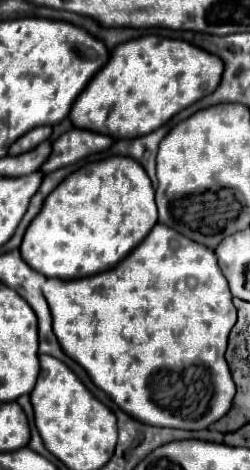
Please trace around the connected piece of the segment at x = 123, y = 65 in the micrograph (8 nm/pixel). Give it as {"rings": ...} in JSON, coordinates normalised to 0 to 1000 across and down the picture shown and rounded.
{"rings":[[[580,74],[476,91],[276,236],[292,270],[444,296],[532,296],[660,266],[700,240],[836,202],[884,168],[884,134],[724,83]]]}

